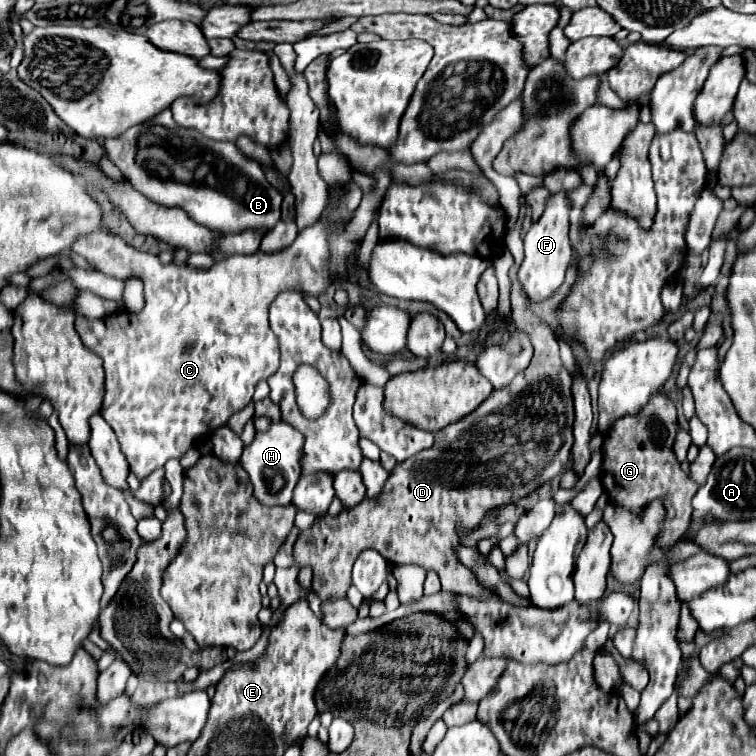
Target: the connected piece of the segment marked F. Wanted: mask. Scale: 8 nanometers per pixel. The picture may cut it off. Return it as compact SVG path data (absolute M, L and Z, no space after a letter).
M567 192L551 194L543 216L539 218L539 222L531 224L529 232L525 234L525 258L517 272L517 278L529 302L543 302L551 298L565 280L565 270L573 256L569 242L569 200L565 194Z

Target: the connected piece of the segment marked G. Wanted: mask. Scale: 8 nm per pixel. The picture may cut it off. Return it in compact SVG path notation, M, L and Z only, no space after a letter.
M653 394L653 408L649 404L635 416L619 418L611 426L603 442L603 466L599 478L607 492L609 502L639 512L649 502L661 500L665 508L665 518L655 538L657 548L671 548L687 532L693 512L691 498L699 488L693 480L687 478L687 474L681 470L681 464L673 454L675 430L677 430L677 412L673 402L669 402L659 394Z

